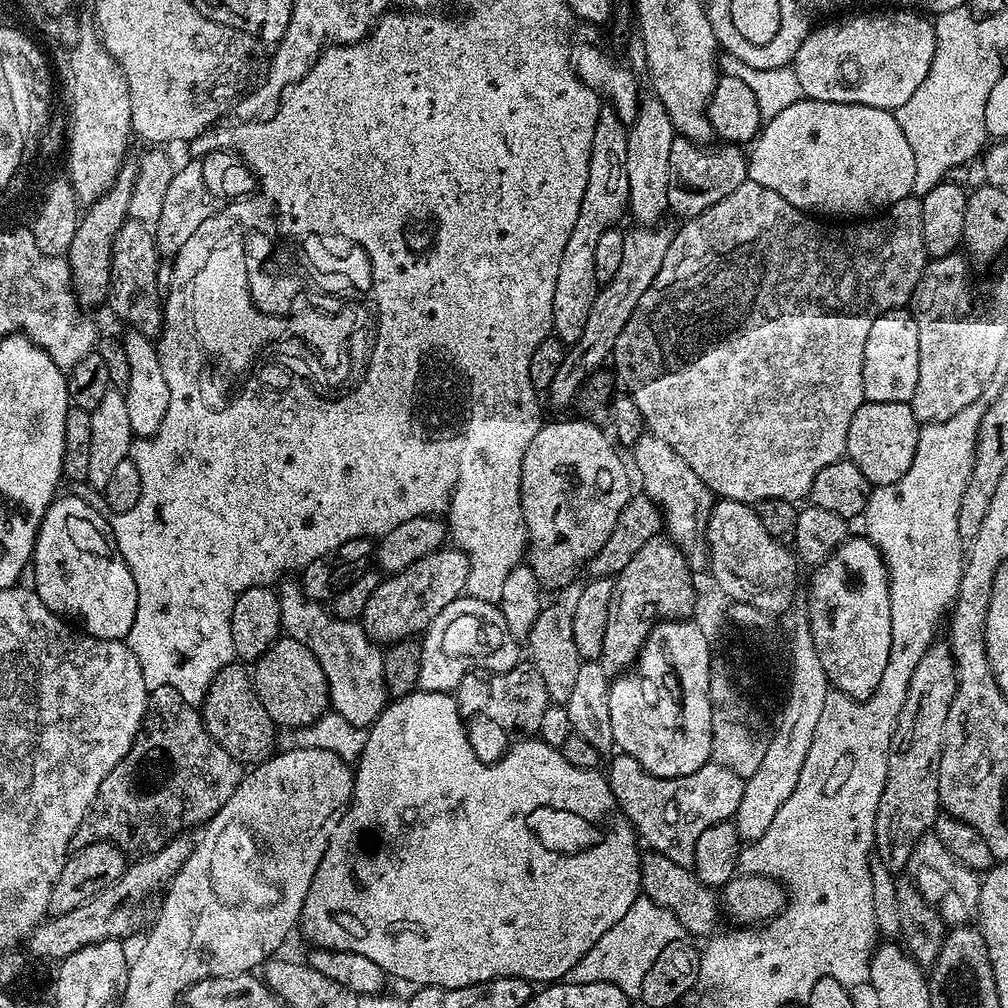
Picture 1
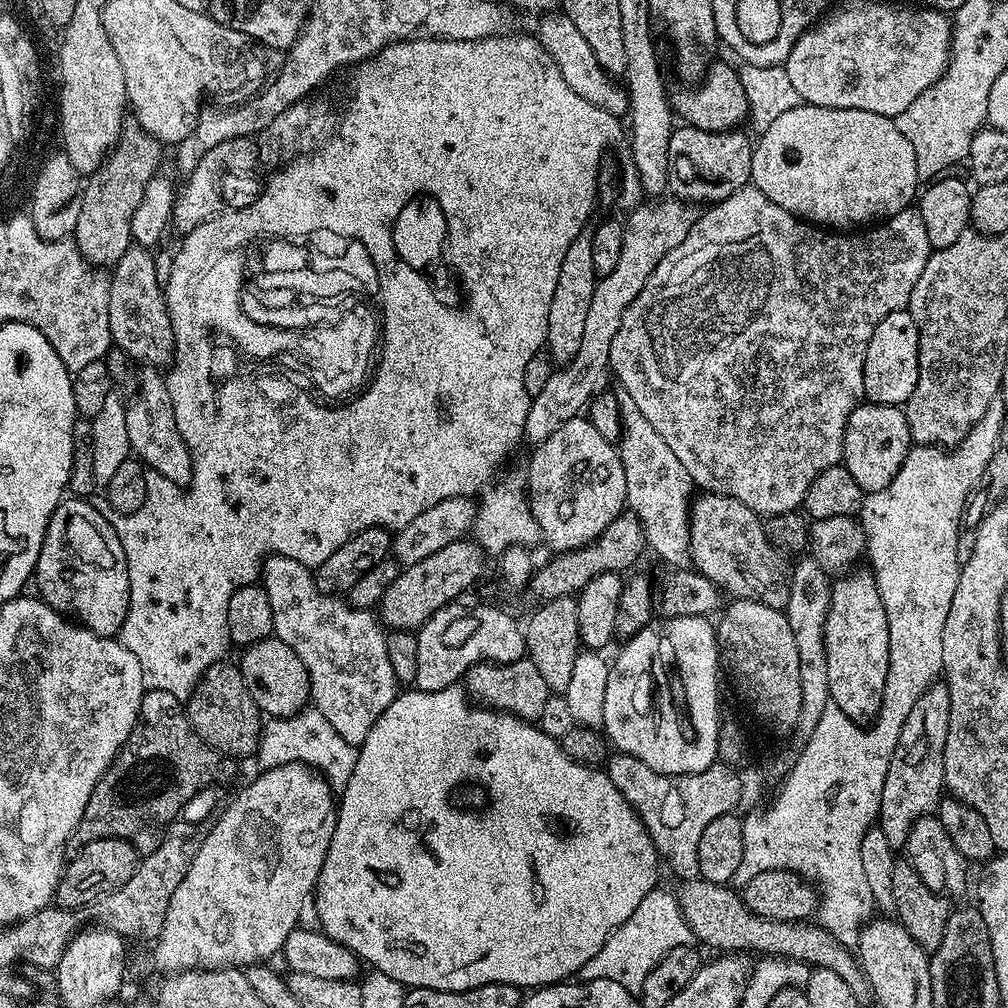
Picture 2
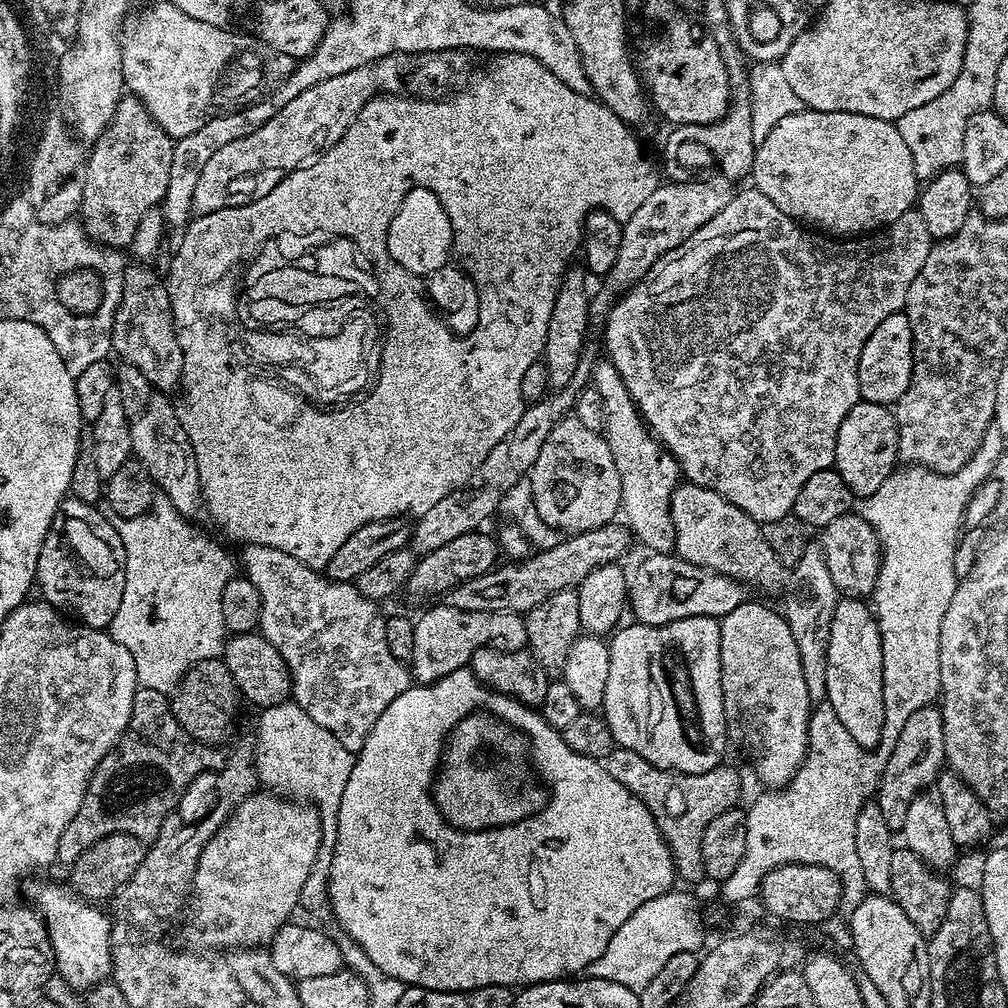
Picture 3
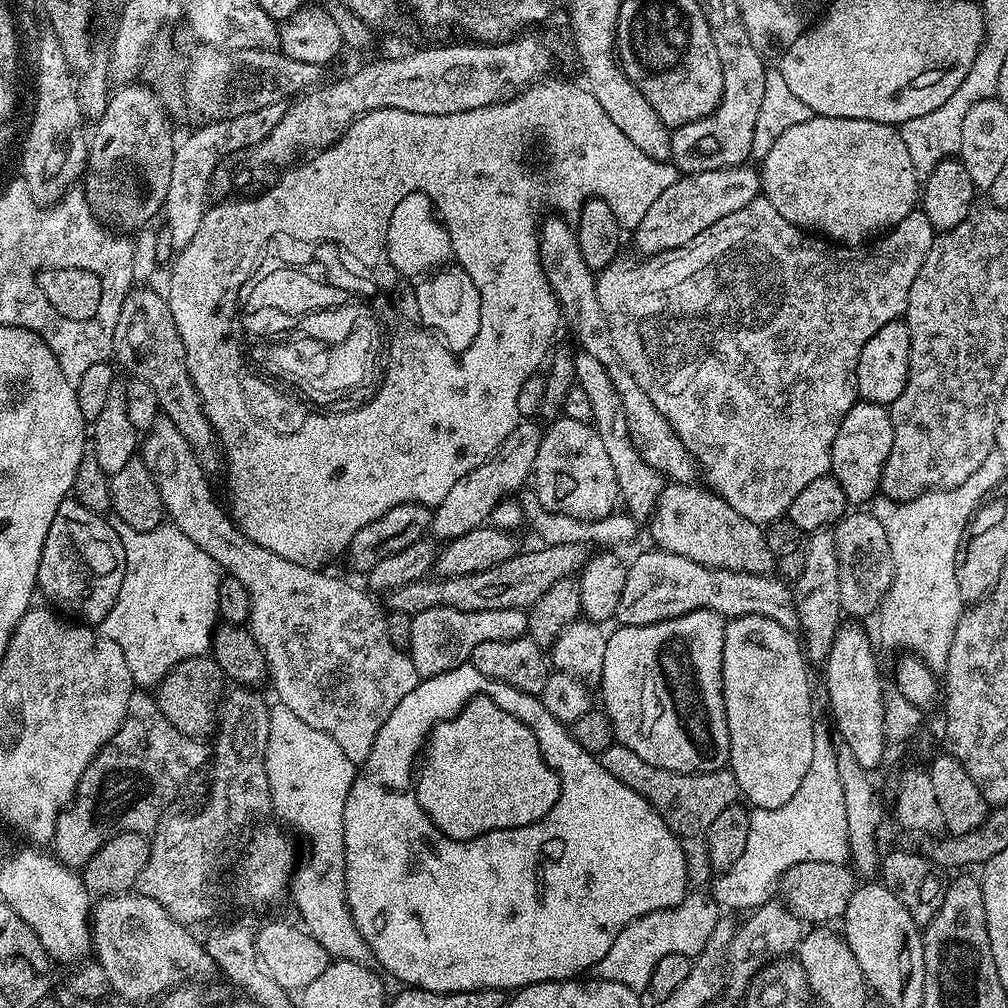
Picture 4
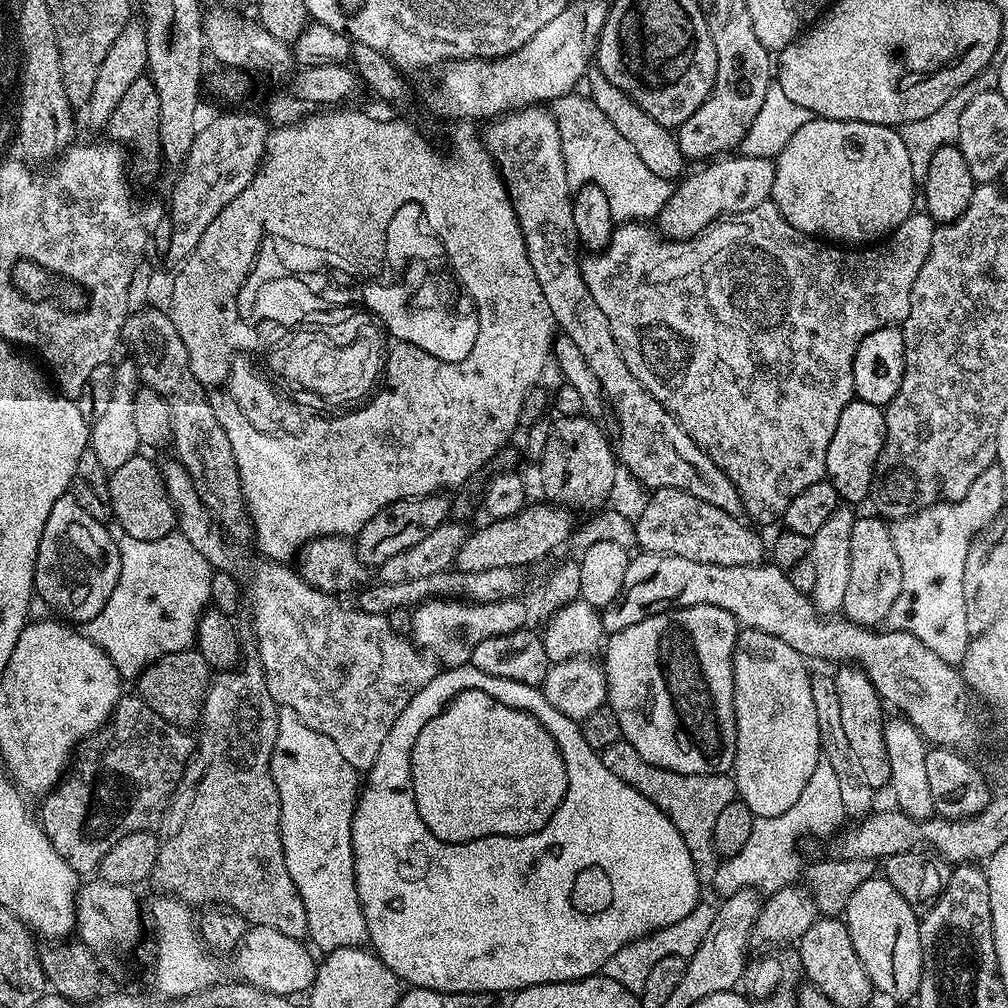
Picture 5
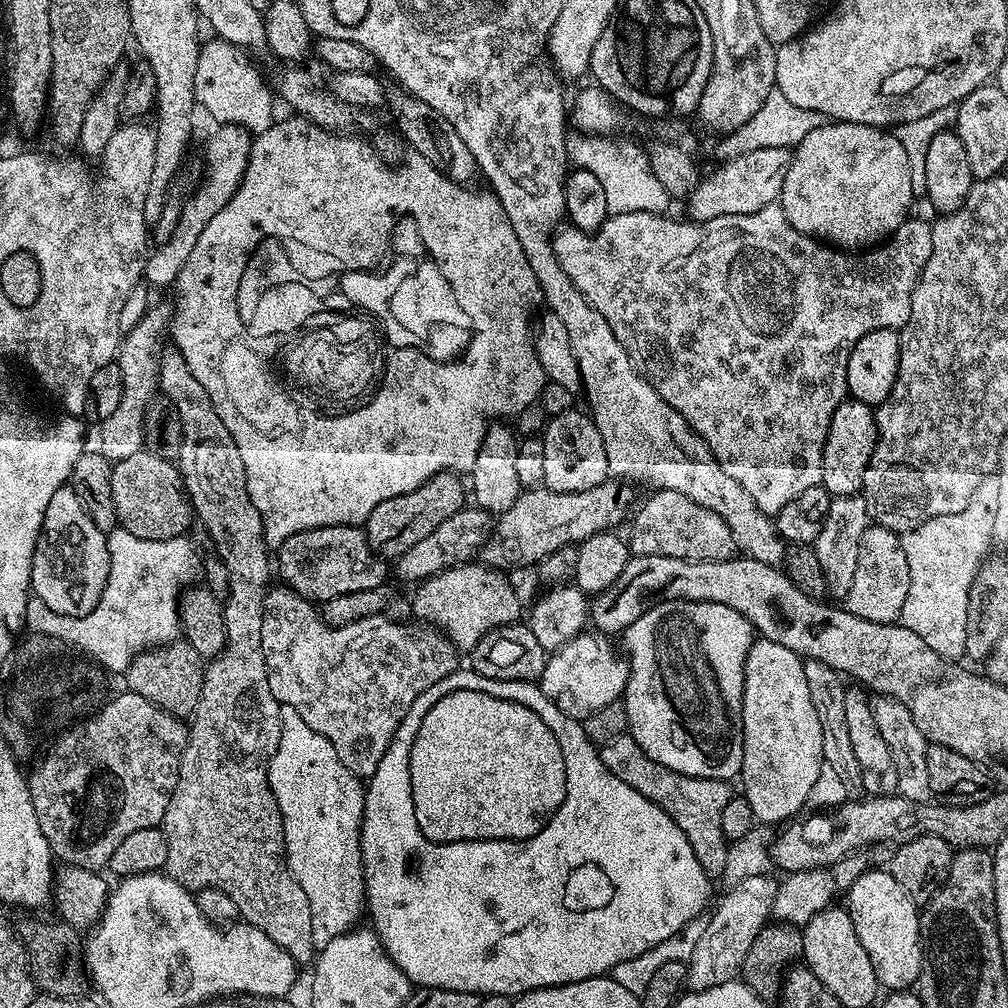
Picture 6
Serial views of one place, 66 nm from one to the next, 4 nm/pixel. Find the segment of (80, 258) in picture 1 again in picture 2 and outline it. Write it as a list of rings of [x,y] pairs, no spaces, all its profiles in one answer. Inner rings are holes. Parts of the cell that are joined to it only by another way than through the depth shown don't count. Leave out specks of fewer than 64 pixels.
[[[125,119],[124,128],[116,145],[108,152],[97,172],[87,177],[79,195],[81,210],[74,233],[76,249],[82,258],[94,268],[111,270],[116,267],[122,254],[133,247],[131,219],[143,195],[147,184],[154,180],[160,168],[160,151],[162,145],[143,128],[135,119]]]

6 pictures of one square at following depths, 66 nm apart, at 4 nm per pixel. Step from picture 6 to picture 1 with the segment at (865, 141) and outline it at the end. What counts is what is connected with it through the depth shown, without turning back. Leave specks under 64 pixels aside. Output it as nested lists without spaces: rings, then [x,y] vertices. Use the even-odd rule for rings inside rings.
[[[801,98],[761,127],[759,136],[751,141],[747,162],[749,180],[782,194],[790,206],[820,218],[868,218],[913,195],[914,150],[887,108]]]

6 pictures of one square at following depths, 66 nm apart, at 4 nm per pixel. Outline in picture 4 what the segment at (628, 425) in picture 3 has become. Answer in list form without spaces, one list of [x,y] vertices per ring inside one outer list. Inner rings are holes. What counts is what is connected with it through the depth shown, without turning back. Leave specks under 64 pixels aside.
[[[583,354],[577,355],[575,361],[575,383],[582,390],[586,390],[586,398],[590,398],[590,402],[594,406],[592,424],[602,438],[602,446],[606,446],[606,454],[610,457],[611,464],[614,465],[614,474],[618,478],[620,500],[623,507],[628,515],[634,517],[637,522],[647,521],[656,510],[656,503],[666,483],[665,477],[654,471],[642,459],[639,450],[634,446],[626,422],[626,410],[622,408],[622,398],[618,396],[618,390],[614,388],[614,382],[610,380],[606,366],[602,366],[602,362],[598,362],[598,358]]]

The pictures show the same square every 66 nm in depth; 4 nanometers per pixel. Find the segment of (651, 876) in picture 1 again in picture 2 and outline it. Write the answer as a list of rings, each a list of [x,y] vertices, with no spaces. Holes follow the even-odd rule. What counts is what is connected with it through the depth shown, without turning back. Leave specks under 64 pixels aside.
[[[686,880],[679,885],[680,889],[675,889],[674,895],[680,904],[681,912],[685,916],[686,922],[692,931],[693,937],[697,941],[701,940],[708,948],[720,948],[724,954],[740,954],[747,950],[752,952],[764,952],[760,954],[775,954],[780,958],[795,958],[797,961],[803,962],[812,968],[829,968],[834,970],[834,974],[839,974],[846,981],[846,986],[850,986],[850,990],[854,994],[854,998],[858,998],[861,1005],[868,1006],[873,1003],[874,997],[872,987],[864,973],[864,967],[860,965],[859,959],[855,955],[852,956],[845,945],[840,944],[819,926],[813,926],[811,923],[801,922],[799,920],[767,920],[758,914],[754,914],[744,905],[741,893],[739,891],[731,892],[733,889],[727,884],[715,884],[714,882],[706,882],[705,880]]]

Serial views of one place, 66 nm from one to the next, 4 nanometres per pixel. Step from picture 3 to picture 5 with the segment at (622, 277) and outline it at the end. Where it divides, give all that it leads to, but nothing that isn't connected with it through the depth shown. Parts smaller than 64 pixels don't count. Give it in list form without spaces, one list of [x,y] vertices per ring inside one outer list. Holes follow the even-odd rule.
[[[732,154],[727,158],[713,159],[701,168],[704,169],[693,176],[685,175],[669,191],[668,201],[658,217],[661,236],[669,240],[688,240],[721,217],[732,218],[746,210],[754,210],[754,206],[769,203],[776,177],[776,166],[772,160]]]

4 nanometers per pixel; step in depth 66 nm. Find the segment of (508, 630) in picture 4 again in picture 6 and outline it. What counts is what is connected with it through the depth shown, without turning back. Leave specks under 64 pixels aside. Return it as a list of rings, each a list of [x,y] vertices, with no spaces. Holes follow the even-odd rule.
[[[469,562],[460,564],[457,568],[446,570],[437,576],[431,576],[430,579],[423,581],[416,593],[411,593],[412,615],[417,621],[433,628],[439,628],[449,642],[461,653],[471,653],[474,646],[486,634],[490,634],[496,628],[501,628],[507,624],[517,623],[520,616],[520,596],[516,593],[516,588],[507,580],[503,571],[485,566],[480,562]]]

